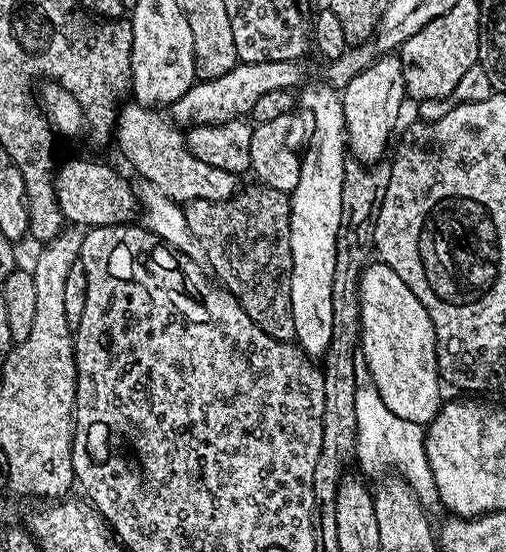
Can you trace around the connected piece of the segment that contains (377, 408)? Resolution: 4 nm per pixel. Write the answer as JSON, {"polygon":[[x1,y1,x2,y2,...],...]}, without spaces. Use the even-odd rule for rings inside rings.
{"polygon":[[356,361,356,458,366,466,391,466,411,486,423,507,437,507,438,489,432,476,432,468,426,459,426,438,423,427,415,422,400,420,380,400,380,392,376,392,370,373,366,371,366,363]]}

